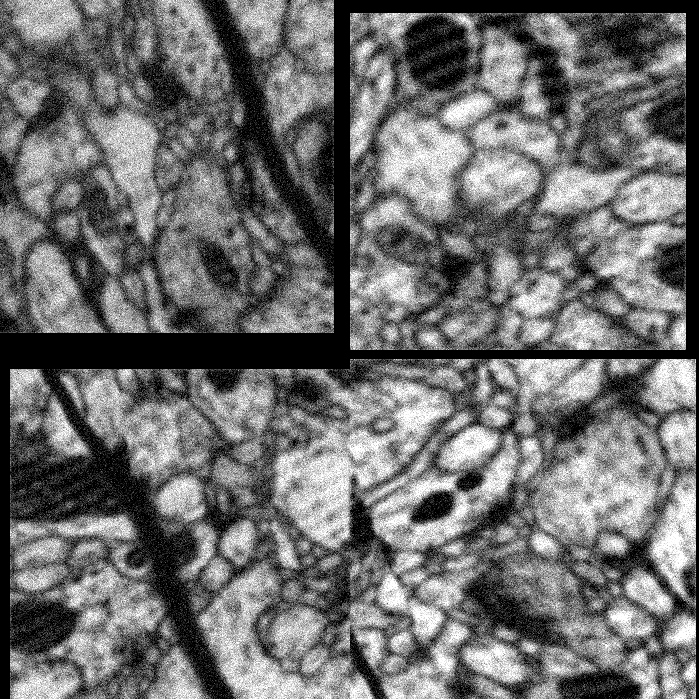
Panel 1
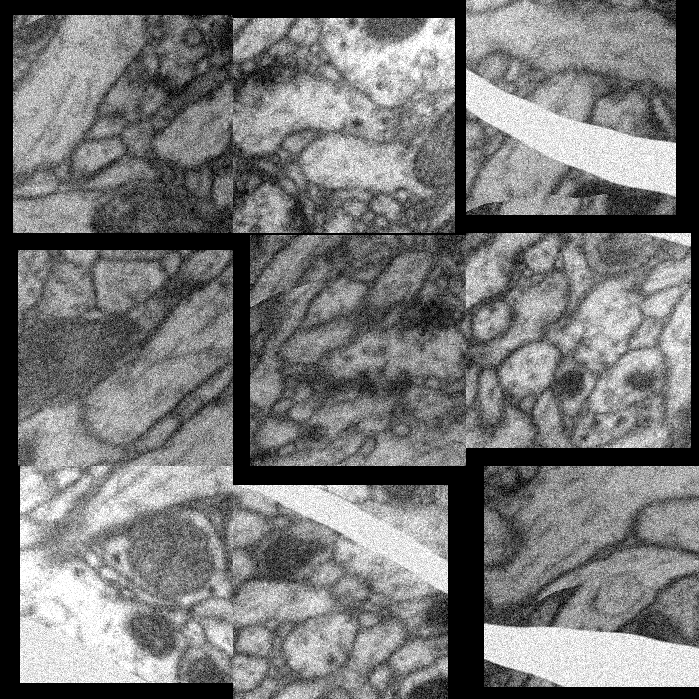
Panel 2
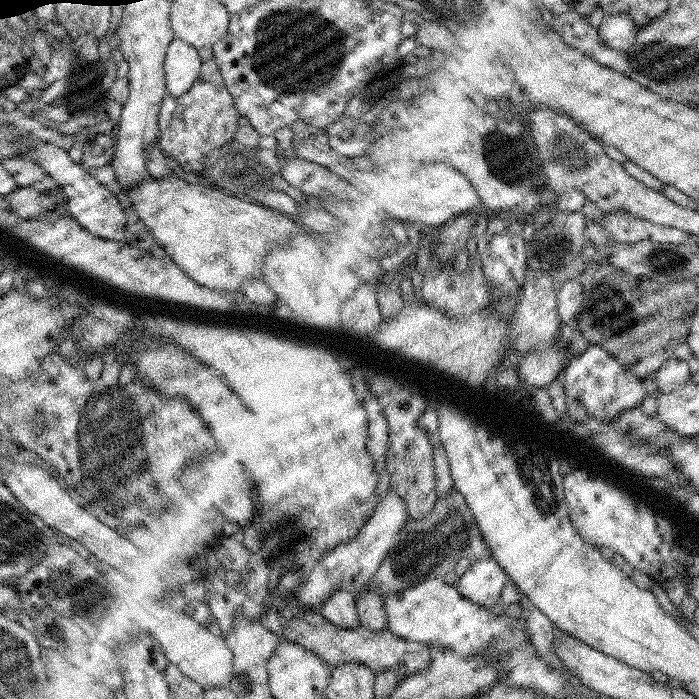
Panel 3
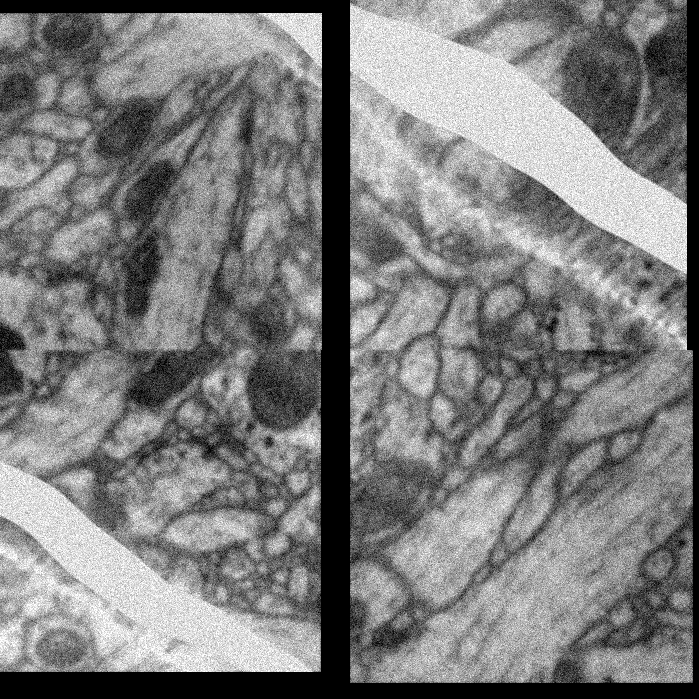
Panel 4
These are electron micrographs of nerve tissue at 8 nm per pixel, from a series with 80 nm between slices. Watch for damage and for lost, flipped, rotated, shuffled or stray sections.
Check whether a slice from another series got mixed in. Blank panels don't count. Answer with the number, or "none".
1

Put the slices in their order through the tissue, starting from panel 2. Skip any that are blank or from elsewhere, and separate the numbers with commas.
2, 4, 3

